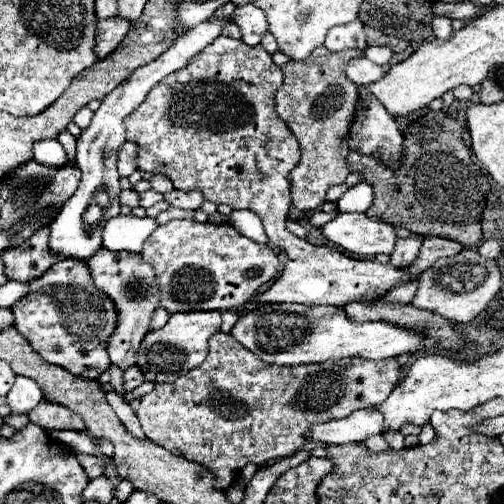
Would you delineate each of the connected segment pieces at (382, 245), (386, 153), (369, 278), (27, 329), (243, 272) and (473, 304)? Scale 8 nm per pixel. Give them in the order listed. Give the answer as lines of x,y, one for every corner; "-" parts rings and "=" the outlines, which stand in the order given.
338,214
322,226
322,234
346,252
362,256
374,256
380,252
392,254
398,238
392,224
368,218
366,214
=
360,86
356,110
360,110
360,114
356,114
350,126
350,148
362,154
378,154
382,162
396,168
402,150
402,132
396,120
366,92
366,86
=
218,36
198,56
178,72
160,80
146,96
146,100
124,120
126,140
138,144
138,168
162,174
172,180
176,190
198,188
204,200
214,204
228,204
234,210
254,210
264,222
270,244
286,254
282,276
254,302
240,308
240,316
264,302
302,302
302,304
332,304
346,306
354,300
378,300
390,290
416,280
418,276
406,268
394,268
390,262
380,264
374,258
356,260
330,246
314,246
286,228
288,208
292,204
288,190
288,174
300,160
298,140
292,136
286,122
278,116
274,94
282,86
282,70
272,62
272,56
262,46
246,46
240,40
=
56,262
42,276
30,280
30,296
12,308
16,330
50,364
58,364
76,376
98,378
110,366
106,342
116,326
116,310
110,298
94,288
86,262
=
170,220
158,226
144,244
142,256
156,270
160,282
160,306
168,312
192,312
192,310
238,310
250,302
256,290
274,278
278,272
278,256
268,244
258,244
242,236
230,224
200,224
196,220
=
464,248
456,256
436,260
434,266
430,266
420,274
418,280
420,286
412,304
416,308
440,314
446,320
460,322
460,324
474,320
502,288
496,260
488,260
480,256
478,250
474,248

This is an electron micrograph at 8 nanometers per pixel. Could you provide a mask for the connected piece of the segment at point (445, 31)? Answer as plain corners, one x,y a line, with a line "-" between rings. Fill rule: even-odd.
438,16
432,20
432,30
434,30
434,36
436,38
450,38
452,36
452,20
446,18
446,16

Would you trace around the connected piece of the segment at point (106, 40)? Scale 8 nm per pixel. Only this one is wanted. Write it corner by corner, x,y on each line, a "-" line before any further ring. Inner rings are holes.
112,16
110,20
100,20
96,26
96,56
104,58
108,56
126,36
128,28
132,26
130,20
122,20
120,16

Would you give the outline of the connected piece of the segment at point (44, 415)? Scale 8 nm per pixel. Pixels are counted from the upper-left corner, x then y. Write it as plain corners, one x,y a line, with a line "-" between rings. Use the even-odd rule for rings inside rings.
42,400
30,414
30,420
48,430
84,430
84,420
62,404

